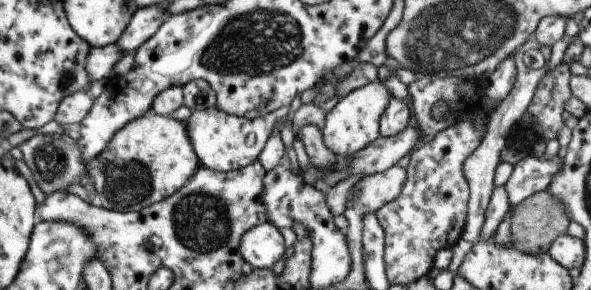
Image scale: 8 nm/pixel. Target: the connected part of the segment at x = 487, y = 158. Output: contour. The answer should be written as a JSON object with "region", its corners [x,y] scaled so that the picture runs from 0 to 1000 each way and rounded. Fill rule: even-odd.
{"region":[[[893,131],[868,183],[866,200],[871,214],[873,245],[870,283],[860,324],[838,366],[834,390],[826,410],[821,466],[814,476],[809,503],[782,562],[782,607],[788,617],[794,648],[787,776],[780,800],[783,821],[805,828],[810,817],[812,790],[817,776],[819,734],[836,645],[834,600],[838,572],[846,555],[846,521],[854,507],[854,486],[860,483],[863,441],[887,393],[893,359],[897,359],[897,341],[904,331],[907,290],[924,255],[931,186],[932,159],[917,159],[907,138]]]}

